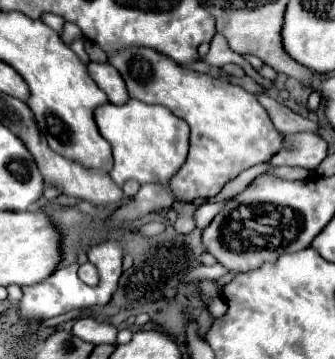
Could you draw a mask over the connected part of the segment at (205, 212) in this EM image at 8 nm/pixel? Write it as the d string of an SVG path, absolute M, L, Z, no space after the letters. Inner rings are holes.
M220 202L220 204L200 204L198 208L196 208L196 212L194 212L194 220L196 220L196 228L200 228L200 230L204 230L206 228L206 224L218 214L218 210L224 206L224 202Z

